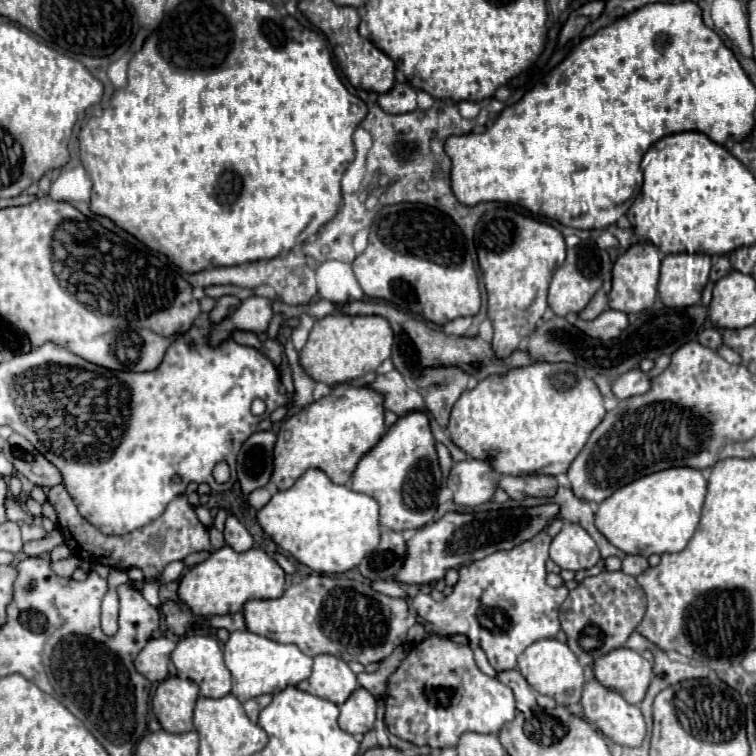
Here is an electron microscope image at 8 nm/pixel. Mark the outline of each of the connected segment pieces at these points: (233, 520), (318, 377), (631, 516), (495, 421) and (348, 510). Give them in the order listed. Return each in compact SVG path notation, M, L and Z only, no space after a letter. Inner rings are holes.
M236 516L226 518L226 528L224 528L224 540L228 546L232 546L236 552L246 552L254 546L252 536L248 530L242 526L242 522Z
M336 312L316 320L306 346L300 350L300 364L312 380L334 386L340 382L356 380L376 370L386 358L390 358L392 342L392 328L388 326L386 318L350 316Z
M690 466L660 470L622 486L606 498L596 512L596 528L626 554L680 552L698 528L704 496L706 480L700 470Z
M536 362L508 370L504 376L488 376L480 380L474 390L466 390L452 408L448 432L452 442L468 456L484 458L484 454L488 454L488 458L496 462L496 472L500 474L556 476L568 470L572 460L584 448L590 432L602 422L604 414L604 398L594 380L588 378L580 366L568 362Z
M308 470L296 480L292 488L278 490L270 502L258 510L256 520L280 548L320 574L340 574L356 568L356 562L360 562L360 558L364 558L364 554L374 550L376 542L380 542L378 502L372 496L350 490L348 486L332 484L332 480L322 470Z

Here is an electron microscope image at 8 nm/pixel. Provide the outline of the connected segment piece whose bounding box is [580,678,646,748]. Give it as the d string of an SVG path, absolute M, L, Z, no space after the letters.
M596 678L588 680L584 684L584 692L582 692L582 700L580 704L584 706L584 718L594 724L596 728L602 730L604 736L608 736L612 742L620 744L620 746L640 746L644 736L646 736L646 724L644 724L644 716L640 712L638 706L628 704L616 690L610 690L606 686L602 686Z

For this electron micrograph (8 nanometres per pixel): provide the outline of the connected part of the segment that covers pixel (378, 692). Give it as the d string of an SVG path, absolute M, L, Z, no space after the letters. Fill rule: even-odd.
M388 658L388 660L384 660L384 662L380 662L380 668L378 668L376 672L372 672L372 674L368 674L368 672L358 674L358 682L360 682L360 686L366 688L372 696L380 698L380 696L384 696L384 692L386 692L386 682L388 682L388 676L390 676L392 672L394 672L394 668L392 668L392 658Z

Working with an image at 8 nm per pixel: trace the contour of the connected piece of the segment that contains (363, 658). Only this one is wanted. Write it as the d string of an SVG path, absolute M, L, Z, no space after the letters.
M320 574L308 576L302 584L292 584L282 598L248 600L242 606L242 614L246 628L254 634L296 644L308 656L334 654L364 666L390 656L396 646L406 642L412 626L406 600L374 592L364 582Z

